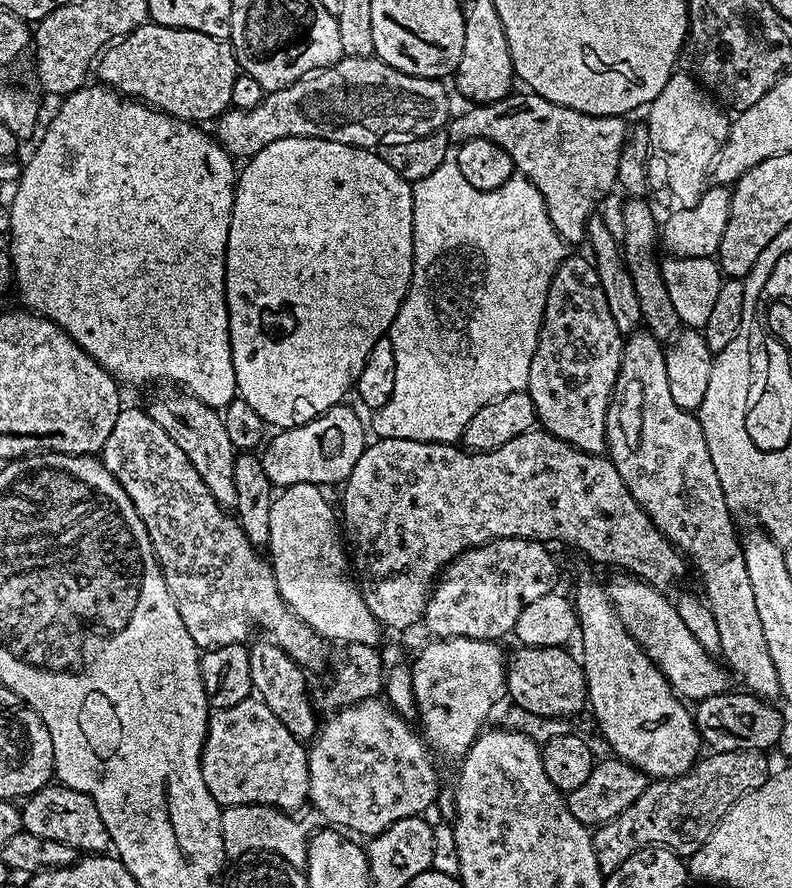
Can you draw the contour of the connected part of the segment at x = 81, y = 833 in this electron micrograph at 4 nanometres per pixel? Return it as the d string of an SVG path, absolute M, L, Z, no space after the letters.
M59 782L49 783L23 801L20 823L23 831L38 834L38 838L54 838L54 842L66 842L80 854L104 854L110 848L106 822L102 822L98 806L94 806L86 793L65 788Z

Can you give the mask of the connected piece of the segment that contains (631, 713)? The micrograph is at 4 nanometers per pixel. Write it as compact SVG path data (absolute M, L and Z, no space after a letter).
M588 572L582 573L580 581L576 584L574 603L578 621L578 641L580 640L579 655L582 657L588 687L587 707L590 712L592 708L593 714L596 715L596 724L600 727L597 728L599 735L604 736L609 749L619 759L633 764L649 778L669 780L675 776L685 776L702 756L700 731L696 729L696 721L689 705L673 692L667 678L656 667L656 663L628 633L603 583L599 584L598 581L592 580Z

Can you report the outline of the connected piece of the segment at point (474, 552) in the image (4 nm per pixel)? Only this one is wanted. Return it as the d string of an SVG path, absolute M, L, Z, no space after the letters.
M502 538L501 540L490 540L486 544L480 544L476 548L471 548L469 552L462 553L457 560L453 560L447 568L444 569L442 575L437 579L432 594L428 602L427 615L429 617L440 615L440 628L445 637L465 636L466 638L474 638L475 640L495 640L503 641L503 636L513 631L518 622L518 614L522 614L522 610L526 610L526 606L530 606L530 602L535 602L537 598L542 598L542 594L550 594L556 587L556 560L547 552L545 545L539 540L523 540L522 538Z

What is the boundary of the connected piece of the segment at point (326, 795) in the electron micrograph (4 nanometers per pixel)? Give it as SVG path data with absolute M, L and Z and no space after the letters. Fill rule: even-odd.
M375 698L362 700L357 704L351 704L348 707L341 707L336 712L337 716L332 716L328 721L319 725L318 731L311 741L308 748L308 769L310 770L310 790L308 791L308 799L311 807L316 807L326 819L329 820L329 825L335 826L337 829L345 830L349 828L352 832L357 832L363 838L371 838L382 834L382 830L386 830L390 826L394 826L394 822L402 822L402 818L410 818L411 816L419 816L427 813L427 808L430 809L435 805L437 796L440 795L442 787L441 781L436 781L436 764L432 761L432 752L424 745L424 740L411 728L409 721L401 716L391 704L383 699Z

